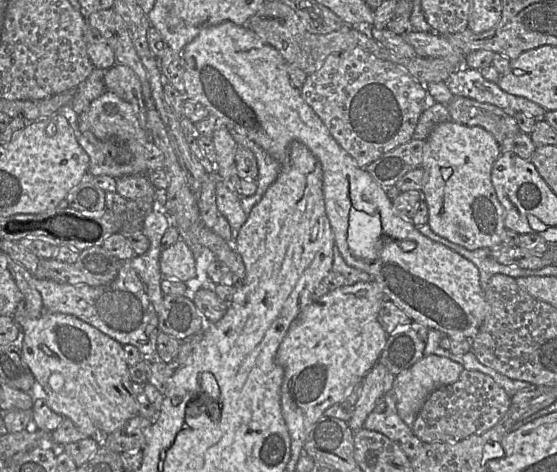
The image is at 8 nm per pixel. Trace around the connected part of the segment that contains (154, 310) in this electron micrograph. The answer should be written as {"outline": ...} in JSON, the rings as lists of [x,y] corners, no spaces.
{"outline":[[[154,209],[145,219],[142,229],[150,240],[149,249],[140,256],[125,260],[118,276],[109,284],[92,287],[57,283],[47,279],[35,279],[35,287],[41,294],[44,313],[62,313],[75,316],[92,325],[121,345],[134,345],[143,359],[160,359],[157,353],[157,337],[160,333],[159,319],[164,294],[161,281],[160,256],[162,238],[170,226],[164,209]]]}

